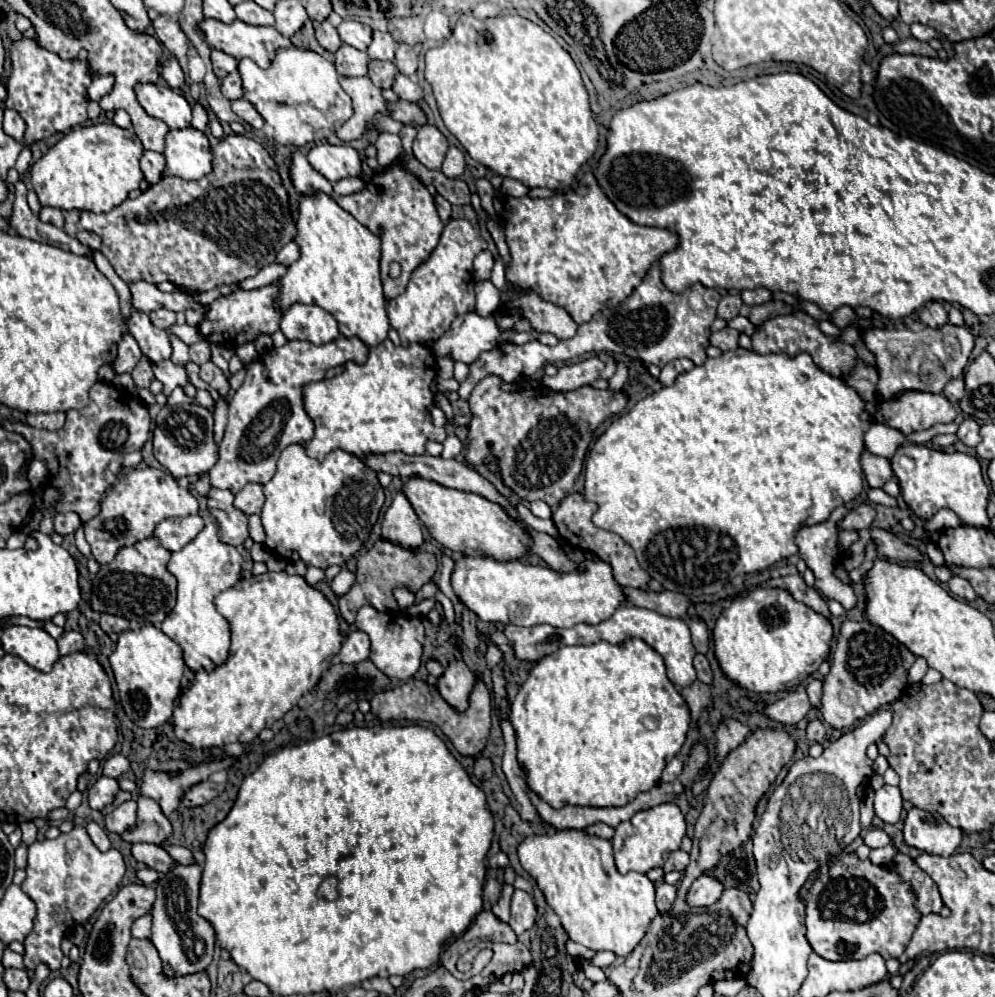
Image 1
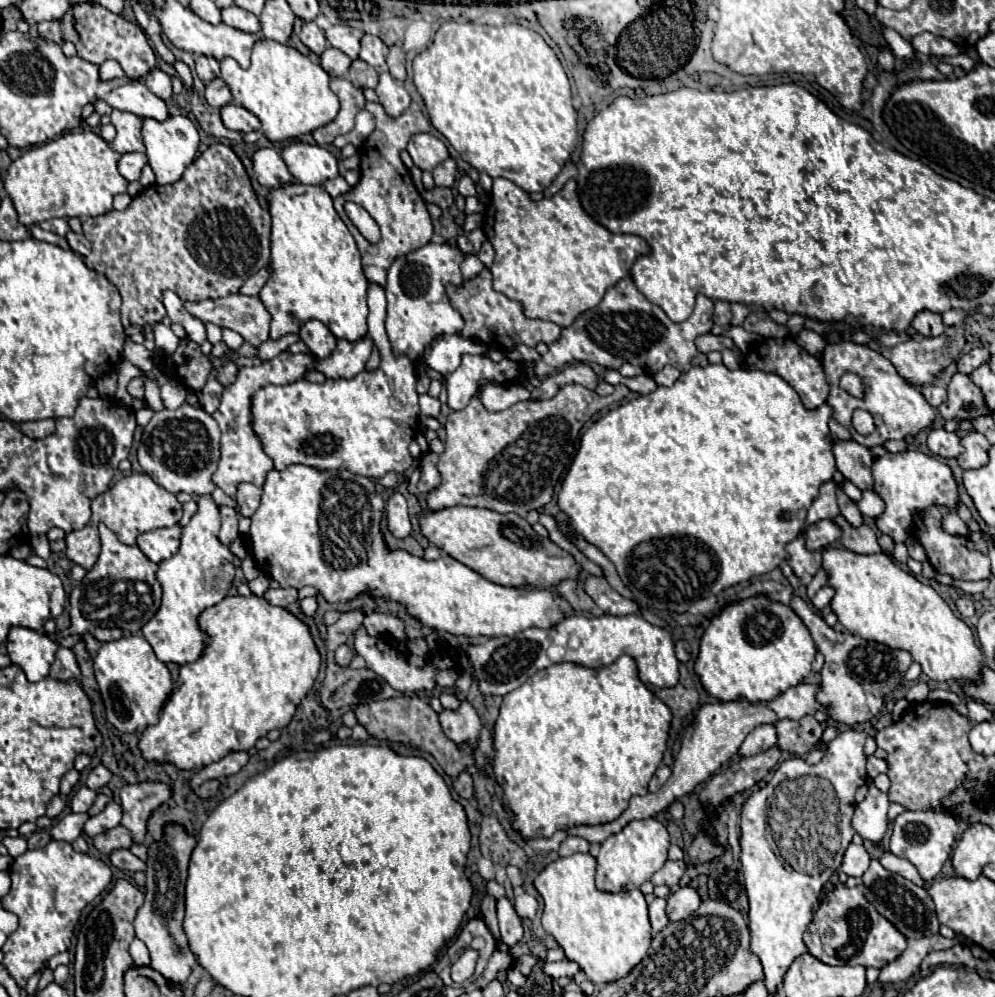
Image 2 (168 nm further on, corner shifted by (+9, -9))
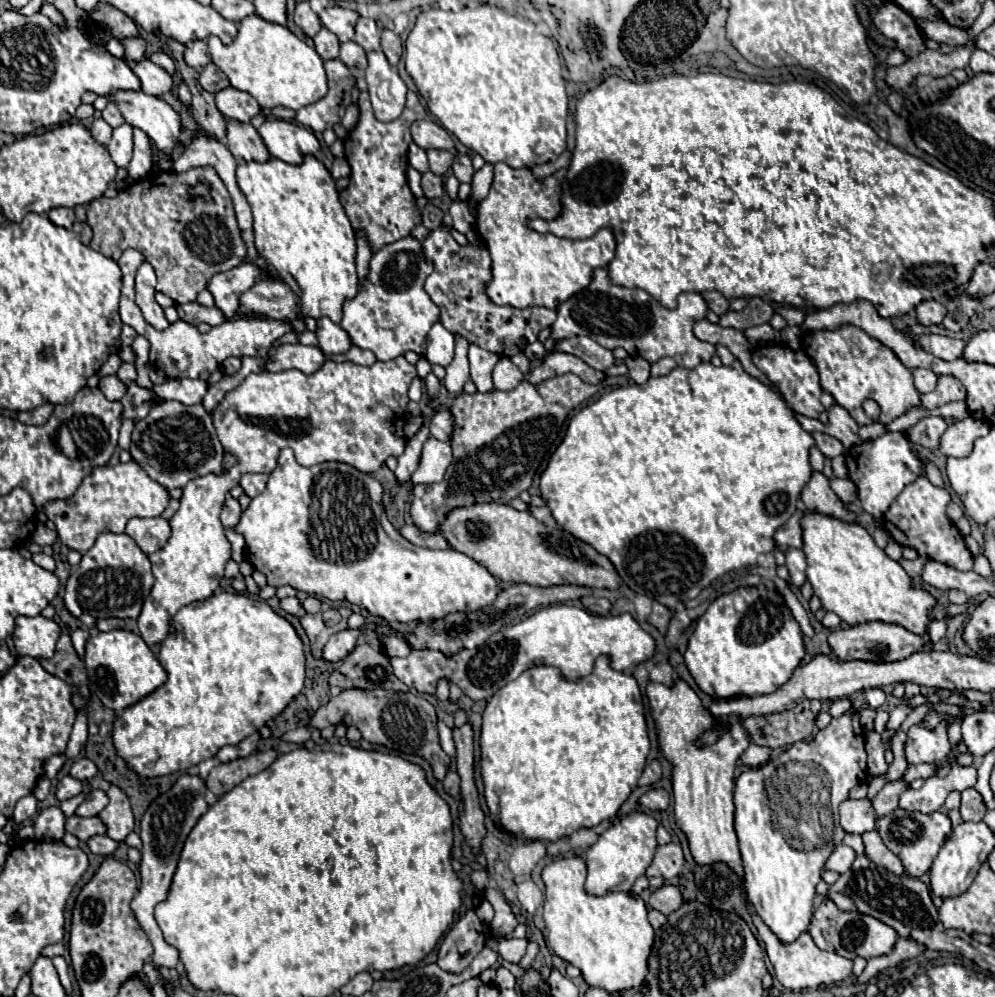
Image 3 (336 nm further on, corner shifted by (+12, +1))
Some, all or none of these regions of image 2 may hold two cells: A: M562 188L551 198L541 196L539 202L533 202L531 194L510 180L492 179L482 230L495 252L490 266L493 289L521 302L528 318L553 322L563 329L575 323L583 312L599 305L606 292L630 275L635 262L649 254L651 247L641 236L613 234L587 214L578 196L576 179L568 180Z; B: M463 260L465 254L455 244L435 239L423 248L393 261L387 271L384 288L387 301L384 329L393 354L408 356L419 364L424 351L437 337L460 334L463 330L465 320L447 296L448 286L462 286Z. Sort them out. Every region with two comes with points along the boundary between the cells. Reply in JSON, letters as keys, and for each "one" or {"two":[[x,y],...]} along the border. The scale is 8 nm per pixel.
{"A":"one","B":"one"}

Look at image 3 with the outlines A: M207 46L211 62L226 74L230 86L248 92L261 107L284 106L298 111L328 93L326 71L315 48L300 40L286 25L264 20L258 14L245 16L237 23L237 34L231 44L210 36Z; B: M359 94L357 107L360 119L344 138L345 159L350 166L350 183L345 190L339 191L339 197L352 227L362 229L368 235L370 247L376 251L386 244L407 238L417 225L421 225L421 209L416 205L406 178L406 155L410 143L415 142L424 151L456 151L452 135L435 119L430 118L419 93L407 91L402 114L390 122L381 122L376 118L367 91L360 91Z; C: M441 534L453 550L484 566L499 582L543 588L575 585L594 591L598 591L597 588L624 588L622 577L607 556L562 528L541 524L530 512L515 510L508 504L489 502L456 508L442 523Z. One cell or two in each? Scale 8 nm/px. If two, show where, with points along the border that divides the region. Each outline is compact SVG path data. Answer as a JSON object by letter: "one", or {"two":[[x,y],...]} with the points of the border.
{"A":"one","B":{"two":[[429,118],[418,119],[410,126],[410,134],[413,141]]},"C":"one"}

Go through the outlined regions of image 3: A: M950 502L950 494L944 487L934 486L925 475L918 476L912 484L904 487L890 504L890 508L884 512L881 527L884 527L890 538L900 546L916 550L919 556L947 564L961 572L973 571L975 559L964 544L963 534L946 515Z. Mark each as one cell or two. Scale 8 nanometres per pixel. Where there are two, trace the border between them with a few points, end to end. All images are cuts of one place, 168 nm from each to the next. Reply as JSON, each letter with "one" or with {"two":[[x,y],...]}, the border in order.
{"A":"one"}

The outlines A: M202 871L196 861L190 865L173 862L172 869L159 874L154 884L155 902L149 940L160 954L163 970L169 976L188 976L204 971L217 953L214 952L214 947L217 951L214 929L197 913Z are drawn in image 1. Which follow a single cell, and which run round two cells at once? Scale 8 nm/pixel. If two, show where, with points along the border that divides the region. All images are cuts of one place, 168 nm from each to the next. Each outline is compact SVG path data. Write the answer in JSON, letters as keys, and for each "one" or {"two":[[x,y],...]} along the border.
{"A":"one"}

